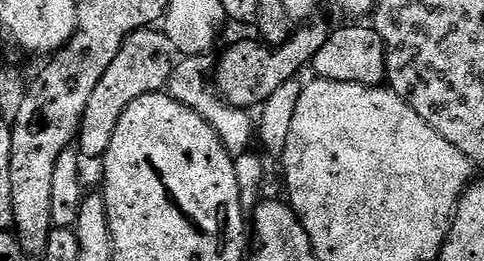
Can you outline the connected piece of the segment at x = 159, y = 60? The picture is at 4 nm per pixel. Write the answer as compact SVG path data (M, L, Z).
M156 28L135 30L124 41L118 56L114 56L114 64L106 68L102 80L98 80L98 88L94 88L90 101L86 103L86 112L82 116L78 135L79 153L85 159L103 159L110 148L110 140L114 140L114 128L118 128L122 112L126 112L126 108L134 104L138 96L161 93L169 85L173 67L174 51L165 34Z

